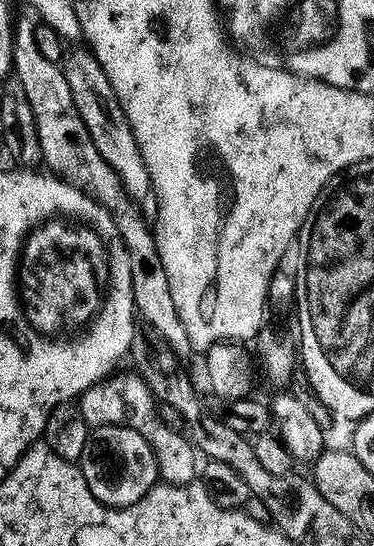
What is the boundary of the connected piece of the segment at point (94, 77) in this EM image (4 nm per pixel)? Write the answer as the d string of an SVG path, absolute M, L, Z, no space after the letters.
M90 49L75 50L65 61L65 73L69 80L69 92L73 92L73 100L77 103L77 112L81 112L81 120L85 120L85 128L112 168L120 174L122 189L126 197L135 202L143 202L152 197L151 181L143 163L141 148L133 136L133 128L117 100L117 92L113 92L113 84L109 84L109 76L101 68Z

